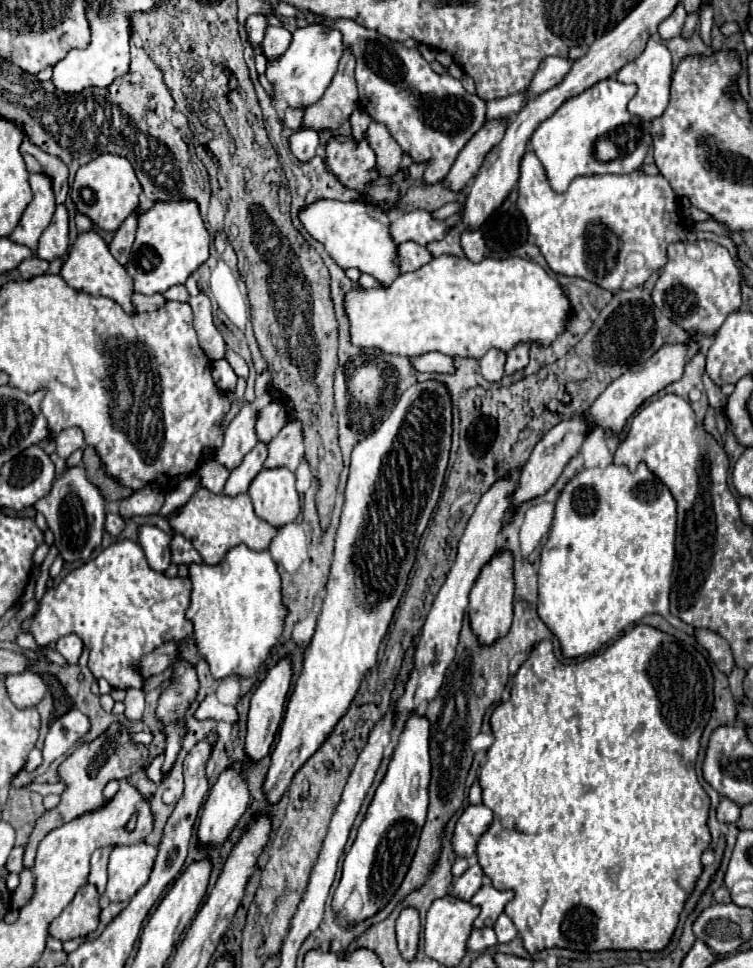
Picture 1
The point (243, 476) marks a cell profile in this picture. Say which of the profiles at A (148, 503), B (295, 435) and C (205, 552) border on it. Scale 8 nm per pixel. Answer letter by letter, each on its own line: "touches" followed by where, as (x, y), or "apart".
A: apart
B: touches (266, 455)
C: touches (233, 496)

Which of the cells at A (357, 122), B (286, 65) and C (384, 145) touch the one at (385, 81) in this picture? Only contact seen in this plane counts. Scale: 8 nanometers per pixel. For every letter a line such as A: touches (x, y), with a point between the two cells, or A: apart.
A: touches (366, 113)
B: touches (331, 28)
C: touches (389, 134)

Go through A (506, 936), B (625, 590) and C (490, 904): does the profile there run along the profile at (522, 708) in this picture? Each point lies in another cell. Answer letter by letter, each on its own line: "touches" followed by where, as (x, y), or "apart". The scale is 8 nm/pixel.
A: touches (512, 921)
B: touches (609, 642)
C: touches (503, 890)

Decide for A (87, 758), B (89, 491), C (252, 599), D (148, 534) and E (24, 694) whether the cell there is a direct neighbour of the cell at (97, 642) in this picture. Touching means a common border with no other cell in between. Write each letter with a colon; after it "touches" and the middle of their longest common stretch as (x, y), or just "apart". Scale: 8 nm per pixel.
A: apart
B: touches (87, 559)
C: touches (189, 605)
D: touches (147, 559)
E: apart

